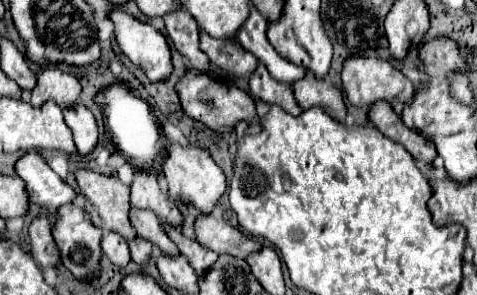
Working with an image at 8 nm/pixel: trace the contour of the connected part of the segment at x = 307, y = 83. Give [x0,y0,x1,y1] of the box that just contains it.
[293,72,347,122]

